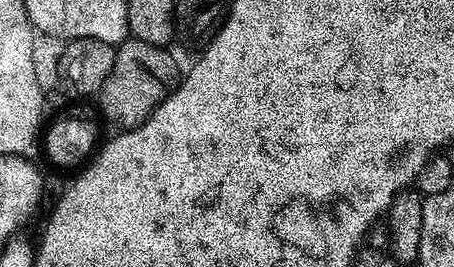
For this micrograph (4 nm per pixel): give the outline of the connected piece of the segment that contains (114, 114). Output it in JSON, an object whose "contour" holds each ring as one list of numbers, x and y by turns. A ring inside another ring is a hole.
{"contour":[[129,38,117,45,112,70,101,92,97,93,96,101,102,107,103,114,112,123,119,124,119,129,134,128,158,109,159,102,174,91,179,79,178,64,170,50]]}

